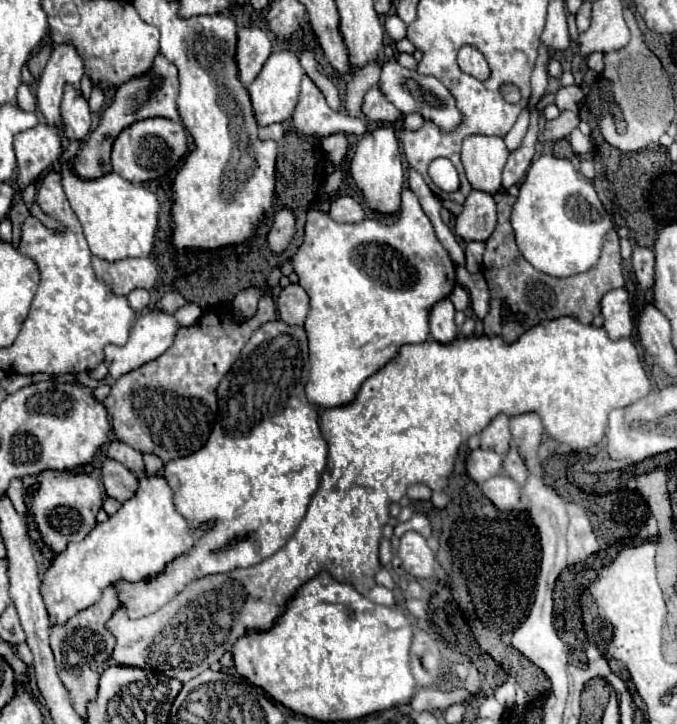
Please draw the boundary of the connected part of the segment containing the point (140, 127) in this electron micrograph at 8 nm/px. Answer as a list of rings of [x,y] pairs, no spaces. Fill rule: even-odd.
[[[162,117],[144,119],[126,127],[126,131],[122,131],[114,141],[112,167],[126,181],[144,183],[150,179],[158,179],[164,173],[178,167],[186,151],[188,151],[188,139],[186,139],[186,127],[182,123],[174,123]]]

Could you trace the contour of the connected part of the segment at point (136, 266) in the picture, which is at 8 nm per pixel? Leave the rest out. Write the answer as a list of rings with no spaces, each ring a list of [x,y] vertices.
[[[94,257],[92,267],[98,279],[110,283],[112,291],[118,295],[128,295],[136,287],[150,289],[156,283],[156,267],[152,259],[126,257],[120,261],[106,261]]]

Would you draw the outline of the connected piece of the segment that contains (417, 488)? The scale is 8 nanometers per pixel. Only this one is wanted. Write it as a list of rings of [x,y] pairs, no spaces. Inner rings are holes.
[[[416,483],[416,485],[410,485],[410,487],[408,487],[408,497],[410,497],[410,499],[426,501],[426,499],[430,499],[430,495],[432,495],[432,491],[430,491],[430,487],[428,487],[428,485]]]

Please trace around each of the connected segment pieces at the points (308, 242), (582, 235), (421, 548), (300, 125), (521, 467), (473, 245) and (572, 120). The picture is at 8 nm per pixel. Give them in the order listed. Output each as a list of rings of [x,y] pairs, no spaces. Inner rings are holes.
[[[410,189],[402,193],[402,205],[394,223],[382,223],[378,219],[366,219],[354,225],[336,223],[326,213],[310,211],[306,215],[304,241],[292,261],[302,287],[310,291],[310,313],[304,325],[310,349],[310,381],[306,385],[306,397],[310,403],[322,407],[352,403],[360,385],[396,359],[402,345],[428,341],[428,317],[432,307],[446,299],[456,285],[456,265],[438,241],[430,219]]]
[[[540,155],[530,165],[512,209],[516,243],[526,261],[552,277],[570,277],[592,269],[598,263],[606,235],[614,229],[594,185],[584,179],[568,159]]]
[[[408,531],[402,535],[400,547],[398,547],[398,557],[408,575],[412,575],[416,579],[432,577],[436,557],[420,533]]]
[[[310,77],[302,79],[302,91],[292,121],[296,129],[308,137],[314,135],[328,137],[332,133],[364,135],[368,131],[364,119],[350,119],[344,113],[330,109],[324,95],[320,93],[320,89],[314,85]]]
[[[512,445],[512,449],[510,449],[508,455],[504,457],[504,473],[510,475],[510,477],[512,477],[516,483],[520,483],[520,485],[524,485],[524,483],[528,481],[530,471],[528,471],[526,461],[524,461],[524,457],[520,455],[520,451],[518,451],[516,445]]]
[[[470,241],[470,243],[466,245],[466,269],[468,269],[472,275],[480,271],[482,253],[484,253],[484,243],[482,243],[482,241]]]
[[[562,111],[556,119],[546,121],[542,129],[542,137],[546,143],[554,143],[558,139],[564,139],[572,133],[572,129],[578,127],[578,115],[572,111]]]

